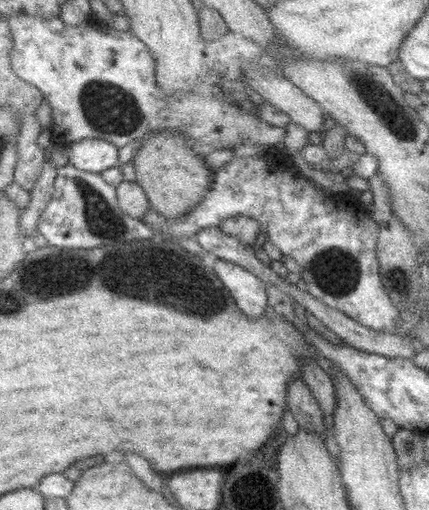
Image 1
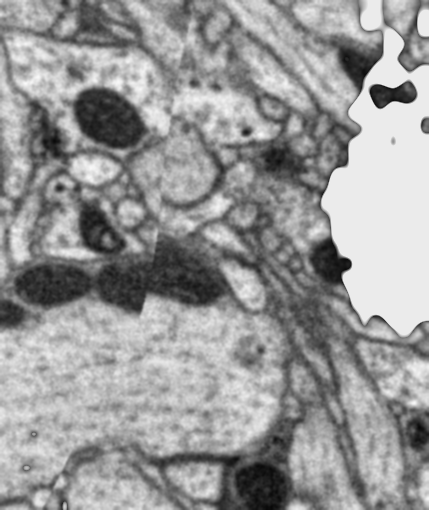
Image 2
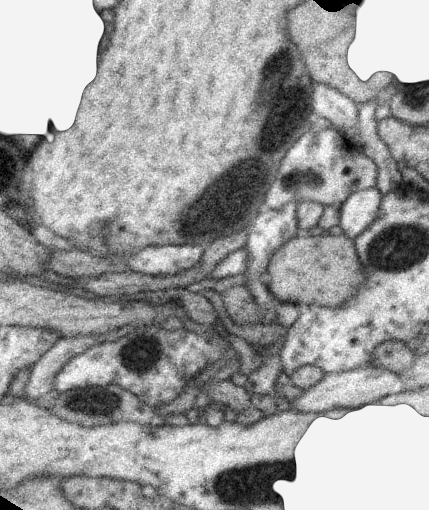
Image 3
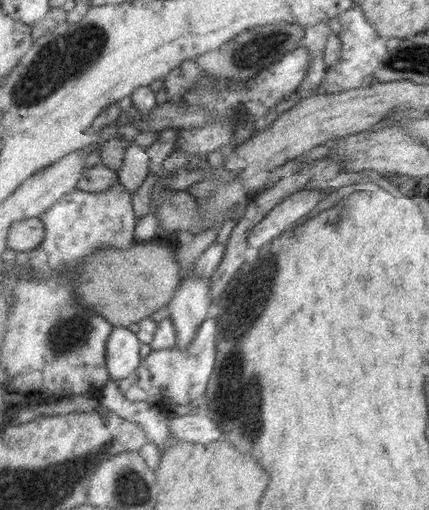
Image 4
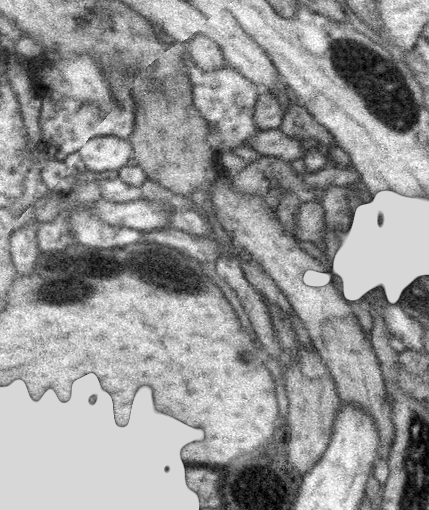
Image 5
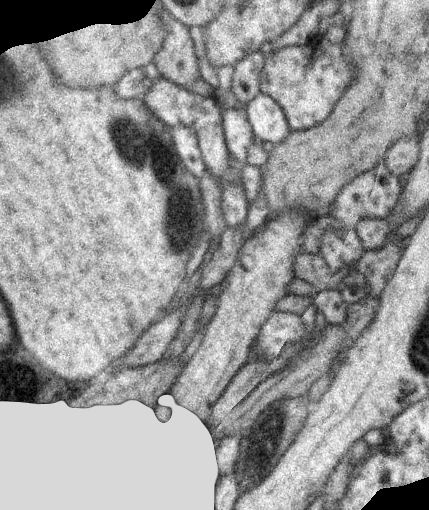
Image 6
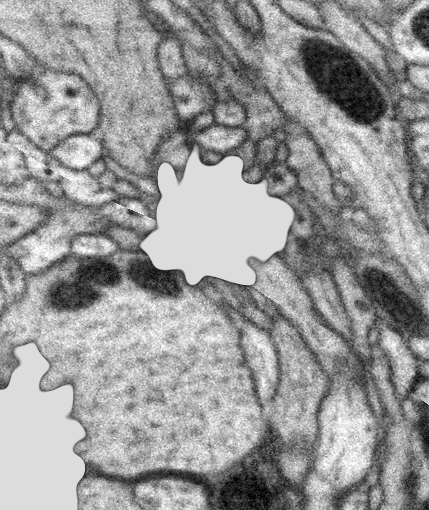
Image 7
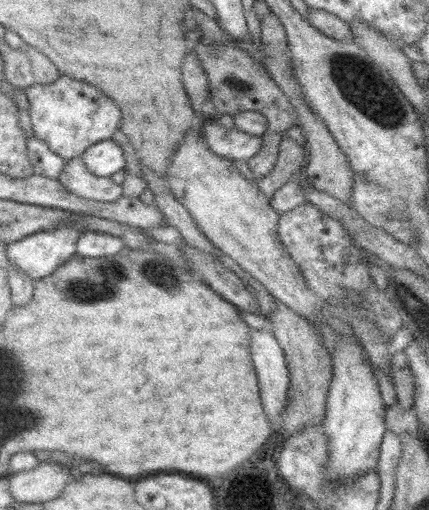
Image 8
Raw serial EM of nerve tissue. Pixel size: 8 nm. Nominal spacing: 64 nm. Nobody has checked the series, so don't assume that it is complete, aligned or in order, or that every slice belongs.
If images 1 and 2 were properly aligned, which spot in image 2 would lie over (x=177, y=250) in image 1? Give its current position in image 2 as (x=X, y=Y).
(x=183, y=245)

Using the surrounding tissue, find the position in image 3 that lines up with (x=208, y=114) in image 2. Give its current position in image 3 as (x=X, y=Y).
(x=334, y=321)

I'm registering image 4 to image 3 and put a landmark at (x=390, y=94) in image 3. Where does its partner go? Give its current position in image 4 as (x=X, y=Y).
(x=147, y=463)

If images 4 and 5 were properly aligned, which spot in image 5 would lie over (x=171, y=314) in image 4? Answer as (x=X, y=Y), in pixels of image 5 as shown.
(x=149, y=198)

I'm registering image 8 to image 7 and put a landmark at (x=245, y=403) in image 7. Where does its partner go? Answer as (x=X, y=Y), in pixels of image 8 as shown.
(x=250, y=402)

